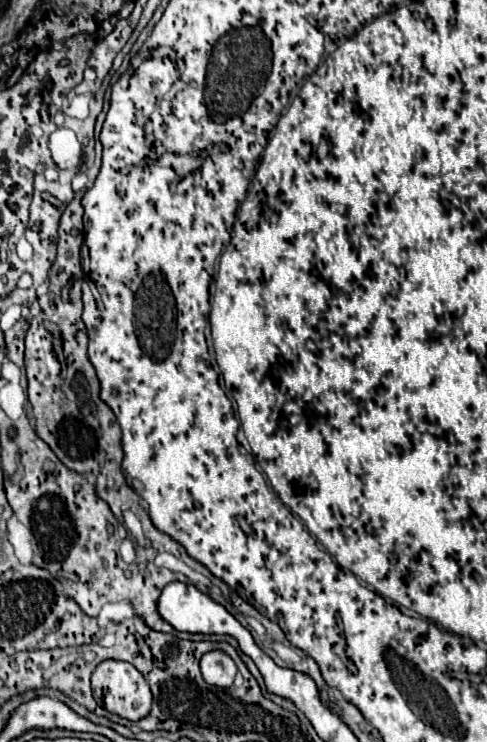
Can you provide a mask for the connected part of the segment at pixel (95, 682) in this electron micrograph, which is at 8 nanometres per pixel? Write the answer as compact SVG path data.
M106 660L102 662L92 674L92 692L94 698L110 712L130 722L138 722L150 714L152 708L152 692L144 676L128 662L120 660Z

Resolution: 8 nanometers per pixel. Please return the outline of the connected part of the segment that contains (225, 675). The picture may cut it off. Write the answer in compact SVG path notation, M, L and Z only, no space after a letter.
M212 650L204 654L200 660L200 668L202 668L204 680L218 688L230 688L238 674L238 668L232 662L232 658L220 650Z

